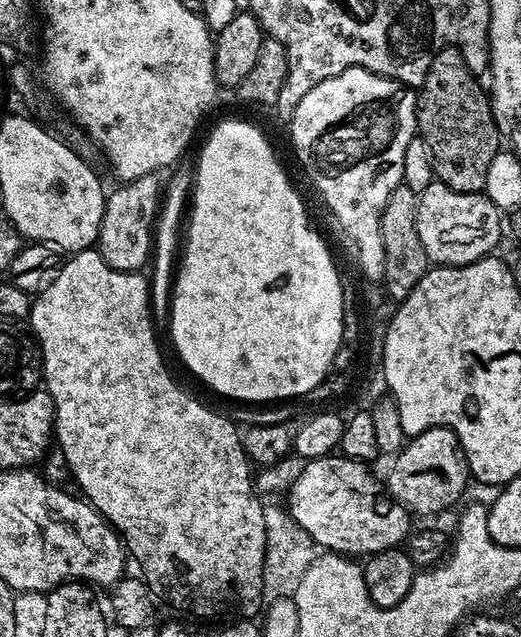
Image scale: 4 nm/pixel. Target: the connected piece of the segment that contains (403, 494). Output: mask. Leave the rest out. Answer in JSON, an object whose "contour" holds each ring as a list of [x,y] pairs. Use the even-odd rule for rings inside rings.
{"contour":[[[431,427],[421,435],[411,436],[391,460],[386,487],[393,499],[420,515],[436,515],[452,507],[470,484],[468,459],[458,437],[448,427]]]}

